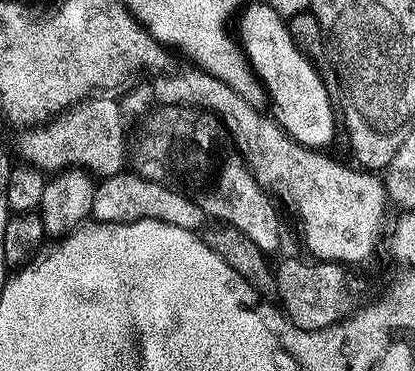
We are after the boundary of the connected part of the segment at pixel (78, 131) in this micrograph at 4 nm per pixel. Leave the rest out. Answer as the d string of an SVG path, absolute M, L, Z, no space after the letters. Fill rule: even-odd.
M98 94L80 100L41 126L23 131L26 133L18 140L18 152L26 159L23 161L46 174L61 172L63 168L81 168L94 178L119 175L123 171L122 163L128 160L128 141L119 132L115 111L118 100L106 96L109 95Z

